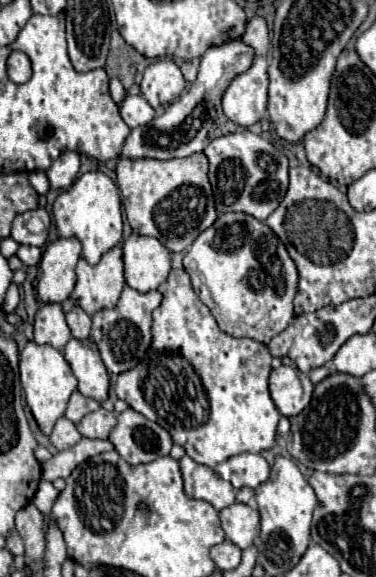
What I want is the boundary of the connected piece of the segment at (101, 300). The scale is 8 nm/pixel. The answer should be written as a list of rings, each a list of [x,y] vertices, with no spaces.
[[[118,245],[112,247],[96,265],[90,265],[84,257],[80,257],[76,275],[78,283],[70,295],[74,305],[82,307],[88,315],[114,307],[122,293],[122,287],[126,285],[122,249]]]

